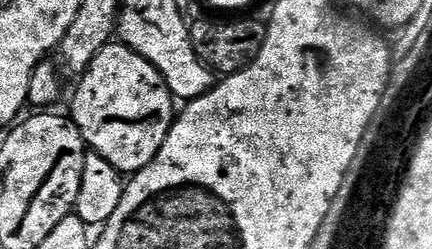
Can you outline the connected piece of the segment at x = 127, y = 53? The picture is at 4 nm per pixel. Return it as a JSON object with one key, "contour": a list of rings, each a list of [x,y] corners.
{"contour":[[[113,41],[102,49],[102,53],[98,53],[98,57],[94,57],[90,69],[79,76],[77,83],[80,84],[72,99],[70,117],[78,125],[85,144],[122,173],[135,173],[150,165],[158,149],[162,149],[172,128],[172,120],[178,114],[174,96],[168,92],[164,78],[154,69],[154,65],[150,65],[150,61],[146,61],[137,51]]]}

